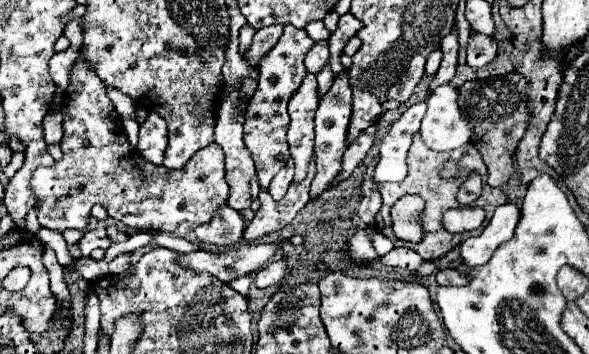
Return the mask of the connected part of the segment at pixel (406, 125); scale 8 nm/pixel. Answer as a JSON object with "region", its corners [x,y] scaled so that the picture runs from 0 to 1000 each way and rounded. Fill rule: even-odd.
{"region":[[[711,288],[688,311],[660,362],[647,401],[647,452],[637,480],[640,508],[664,508],[681,514],[684,497],[691,497],[693,469],[689,446],[693,438],[694,390],[711,373],[715,339],[722,328],[725,294]]]}

